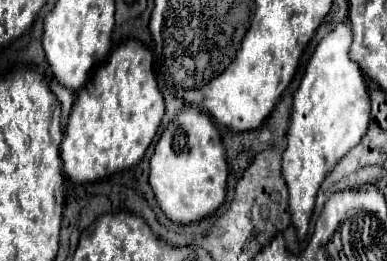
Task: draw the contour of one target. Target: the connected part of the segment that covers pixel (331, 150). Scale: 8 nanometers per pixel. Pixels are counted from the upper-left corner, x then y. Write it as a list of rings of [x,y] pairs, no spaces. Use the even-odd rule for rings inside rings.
[[[348,19],[336,25],[316,47],[308,61],[302,83],[294,95],[292,119],[288,127],[288,143],[282,159],[282,173],[288,183],[292,223],[300,239],[308,231],[318,187],[326,173],[366,135],[370,121],[370,97],[366,77],[360,67],[350,61],[352,27]]]

